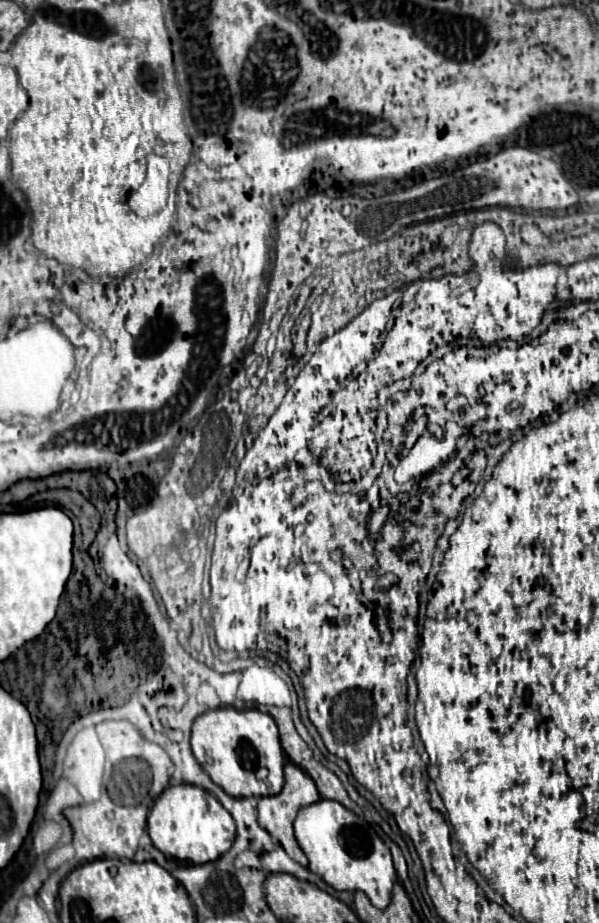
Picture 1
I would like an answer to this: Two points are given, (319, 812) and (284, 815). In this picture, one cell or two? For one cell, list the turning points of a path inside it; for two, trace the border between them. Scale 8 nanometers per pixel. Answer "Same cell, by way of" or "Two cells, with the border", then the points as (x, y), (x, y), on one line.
Two cells, with the border (308, 868), (308, 858), (298, 845), (294, 835), (294, 821), (300, 809), (318, 803), (321, 798)

